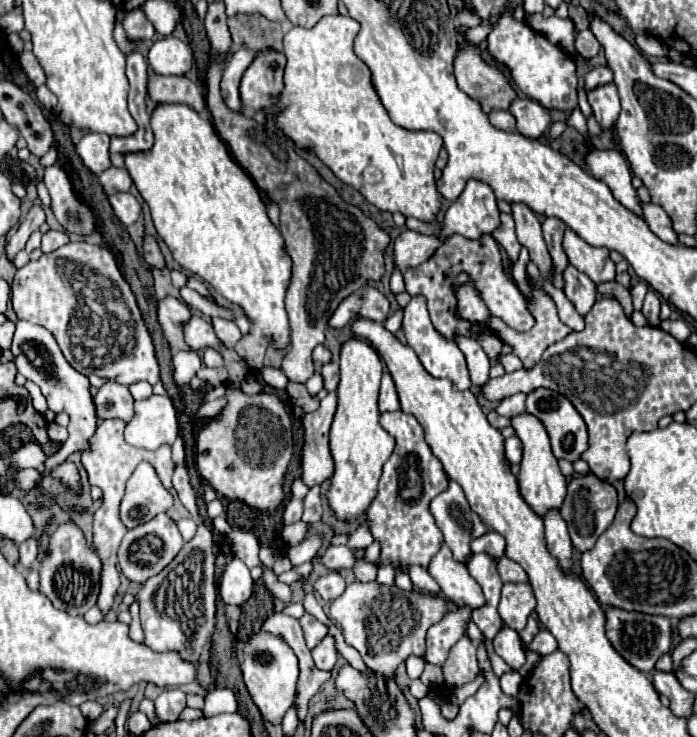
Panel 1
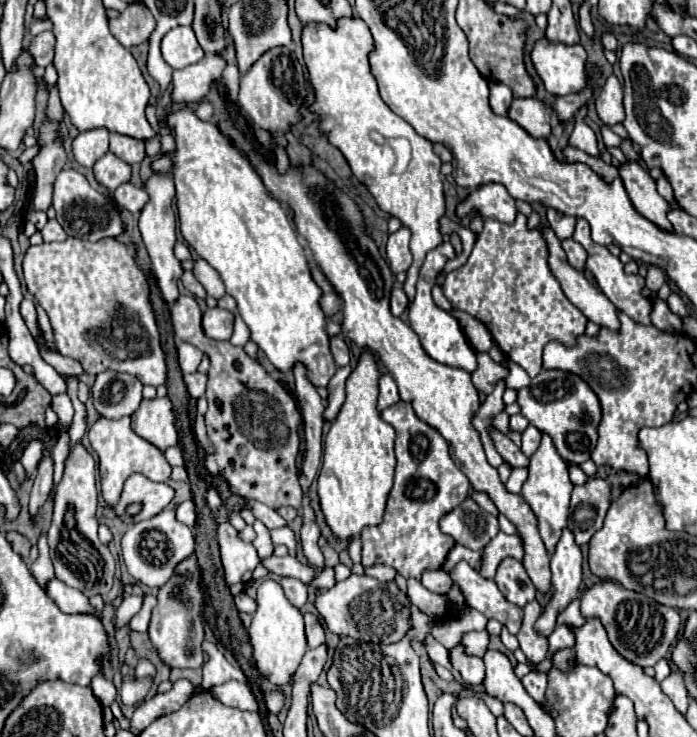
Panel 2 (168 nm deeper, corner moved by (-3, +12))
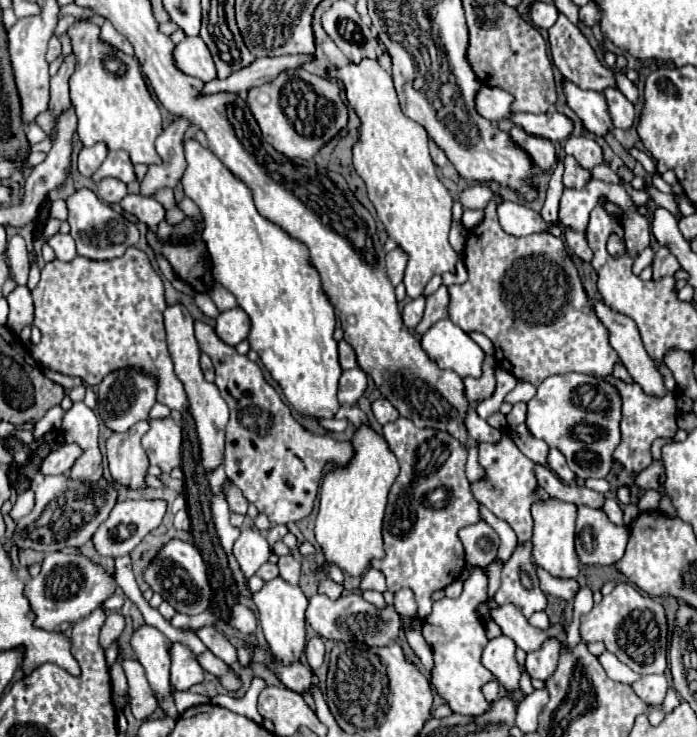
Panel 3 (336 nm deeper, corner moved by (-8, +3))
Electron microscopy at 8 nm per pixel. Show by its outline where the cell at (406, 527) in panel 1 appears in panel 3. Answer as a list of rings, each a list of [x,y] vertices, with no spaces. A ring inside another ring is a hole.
[[[405,417],[383,425],[383,437],[397,457],[401,471],[389,491],[383,521],[387,557],[371,561],[371,567],[385,573],[391,593],[403,587],[411,589],[415,593],[419,617],[425,619],[431,613],[431,595],[457,581],[465,569],[465,553],[457,531],[481,521],[479,503],[465,477],[467,445],[445,431],[419,429]]]

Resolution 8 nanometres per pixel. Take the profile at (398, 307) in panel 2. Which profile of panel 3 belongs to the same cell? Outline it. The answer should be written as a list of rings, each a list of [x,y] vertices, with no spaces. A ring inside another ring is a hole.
[[[419,297],[415,301],[409,301],[403,309],[403,323],[413,329],[421,319],[423,319],[423,311],[425,311],[425,297]]]

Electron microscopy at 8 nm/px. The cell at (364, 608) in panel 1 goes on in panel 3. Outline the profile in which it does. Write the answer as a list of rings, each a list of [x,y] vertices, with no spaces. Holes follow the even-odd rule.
[[[351,593],[343,595],[339,601],[331,601],[327,595],[315,595],[309,599],[309,607],[305,613],[305,621],[313,627],[319,637],[333,639],[333,641],[363,641],[365,645],[389,645],[397,639],[401,631],[401,617],[395,613],[393,607],[377,609],[375,605],[367,603],[363,597]]]

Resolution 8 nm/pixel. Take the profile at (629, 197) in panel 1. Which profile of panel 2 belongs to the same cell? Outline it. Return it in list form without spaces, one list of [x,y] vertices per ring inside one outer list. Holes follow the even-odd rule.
[[[626,160],[624,164],[620,164],[618,172],[634,208],[660,228],[672,230],[670,222],[666,220],[668,202],[656,192],[656,182],[648,176],[648,172],[634,160]]]

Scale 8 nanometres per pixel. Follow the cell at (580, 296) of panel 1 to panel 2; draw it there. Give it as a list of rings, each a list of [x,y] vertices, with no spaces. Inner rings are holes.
[[[572,238],[564,240],[564,242],[562,242],[562,248],[564,248],[566,256],[568,256],[570,266],[576,268],[580,274],[584,274],[584,268],[586,268],[586,256],[588,256],[586,250],[584,250],[578,242],[574,242]]]

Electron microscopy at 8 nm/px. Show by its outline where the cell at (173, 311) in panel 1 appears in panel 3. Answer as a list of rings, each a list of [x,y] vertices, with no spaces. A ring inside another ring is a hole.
[[[195,321],[195,337],[203,353],[207,353],[215,367],[215,387],[227,401],[231,419],[227,423],[225,473],[237,485],[245,499],[253,503],[259,513],[265,513],[271,525],[285,525],[299,521],[313,511],[313,501],[327,463],[345,467],[355,449],[351,441],[335,441],[329,435],[313,435],[305,431],[281,401],[279,393],[263,379],[257,363],[247,355],[239,355],[235,347],[223,343],[215,329],[203,321]]]

